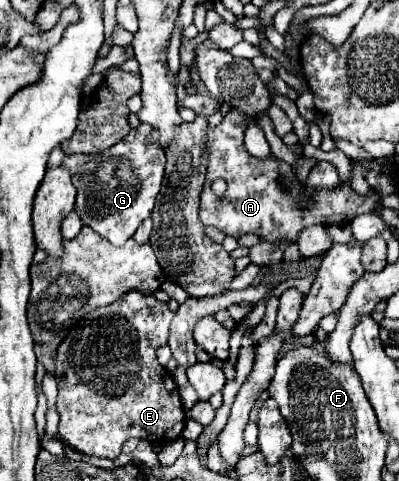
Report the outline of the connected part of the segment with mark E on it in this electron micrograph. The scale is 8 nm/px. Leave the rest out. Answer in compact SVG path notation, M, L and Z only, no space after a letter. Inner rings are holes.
M126 292L114 304L88 312L78 324L70 328L56 354L56 410L60 414L58 434L64 444L88 456L116 460L120 456L122 444L128 438L156 438L156 444L166 444L182 434L186 416L178 386L174 384L172 374L164 366L160 366L156 358L156 350L168 344L172 316L174 314L168 310L168 304L158 302L156 298L152 298L152 294Z

